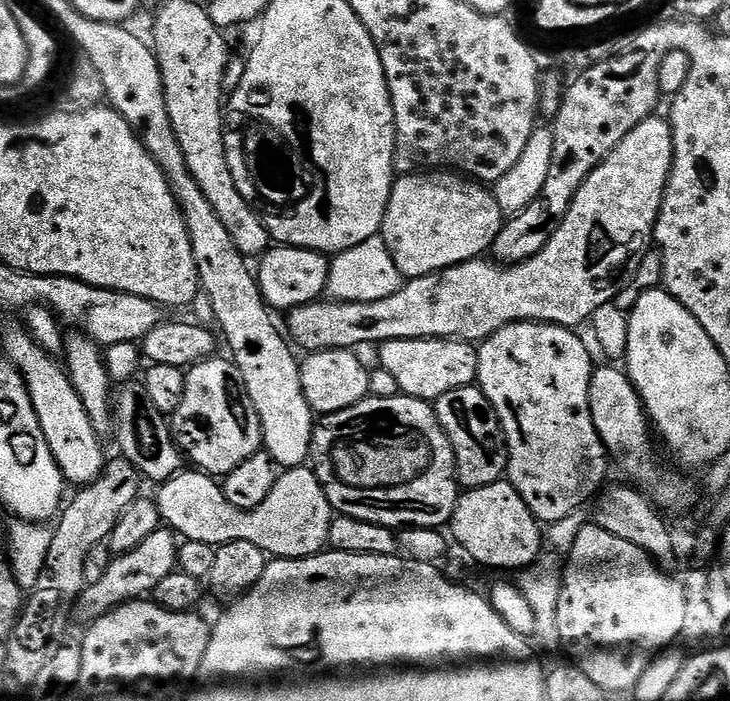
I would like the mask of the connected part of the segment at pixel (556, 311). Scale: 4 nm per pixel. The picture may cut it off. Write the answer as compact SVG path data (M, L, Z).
M653 114L651 116L645 116L643 118L637 119L635 123L632 125L632 129L626 133L626 135L621 136L619 140L617 140L616 144L613 146L611 152L608 153L607 156L604 157L603 160L600 161L600 164L593 170L592 173L586 178L586 182L582 182L582 186L576 191L576 196L572 200L572 205L568 207L568 213L566 214L566 218L561 222L558 226L558 230L554 230L554 234L550 238L550 242L546 242L546 246L543 250L539 252L537 256L534 258L530 258L529 260L523 260L520 264L502 264L497 262L492 258L477 258L475 260L467 260L466 262L462 262L458 266L450 266L446 270L442 270L441 272L435 272L434 274L426 274L422 278L414 278L413 280L408 280L407 282L401 283L401 286L398 291L394 294L390 294L390 298L382 298L378 302L346 302L345 304L337 304L335 302L317 302L314 304L303 304L302 306L298 306L297 308L291 309L287 313L288 316L288 328L286 324L286 332L289 337L294 341L295 347L297 349L305 348L303 351L305 353L311 354L314 352L325 352L326 350L330 350L331 348L347 348L349 350L359 349L359 344L373 344L373 346L379 346L386 343L387 340L466 340L469 342L482 342L486 337L494 335L498 330L502 330L505 328L507 324L517 324L518 322L522 322L523 320L539 320L541 324L561 324L564 328L570 328L573 330L579 329L579 324L583 322L591 321L592 315L594 315L595 311L598 310L600 306L605 306L606 303L610 303L615 301L616 295L622 291L625 284L628 283L629 279L635 274L635 272L639 268L639 264L642 262L643 258L650 251L650 245L654 240L654 233L656 230L656 219L658 218L658 214L660 213L660 207L662 206L662 202L664 201L664 191L666 190L666 186L668 185L668 179L670 178L670 174L672 173L672 159L674 158L674 142L672 141L672 126L671 123L667 119L664 120L659 114Z

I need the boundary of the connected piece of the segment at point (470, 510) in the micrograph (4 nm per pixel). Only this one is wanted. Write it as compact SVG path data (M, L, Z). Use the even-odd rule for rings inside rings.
M504 478L490 486L461 491L450 521L451 528L451 539L456 539L468 551L470 559L488 568L521 570L534 563L542 553L541 521L526 506L522 494Z

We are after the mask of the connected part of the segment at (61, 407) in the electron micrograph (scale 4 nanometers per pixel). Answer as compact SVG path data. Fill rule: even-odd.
M24 330L5 334L3 355L24 379L34 414L38 414L38 426L42 426L42 434L46 434L46 446L50 446L50 454L54 454L54 462L58 462L65 481L75 486L93 484L103 474L106 463L104 448L100 445L102 437L94 430L90 414L86 414L86 406L82 406L82 398L78 398L78 390L68 381L67 371L53 353L38 347Z

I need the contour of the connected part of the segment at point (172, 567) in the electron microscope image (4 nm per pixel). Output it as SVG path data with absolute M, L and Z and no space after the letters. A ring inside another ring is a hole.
M161 526L154 530L154 534L150 534L150 538L145 538L140 545L134 546L134 550L121 556L113 555L110 570L106 570L106 575L99 582L87 585L76 599L75 623L77 620L81 626L93 624L98 618L116 608L121 608L122 605L147 597L156 589L158 582L166 578L166 574L177 571L180 545L181 541L176 532L167 526Z

